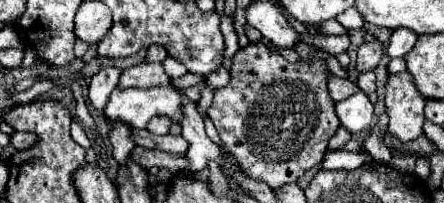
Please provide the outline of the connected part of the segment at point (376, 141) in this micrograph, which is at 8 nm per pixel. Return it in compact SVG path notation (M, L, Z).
M384 111L384 113L378 117L378 123L372 127L370 135L364 139L364 145L362 145L362 149L364 149L366 153L370 153L372 159L382 161L382 163L390 163L390 159L392 159L392 153L390 153L388 147L384 147L382 135L380 135L382 129L386 129L386 125L388 125L388 115L386 115L386 111Z

